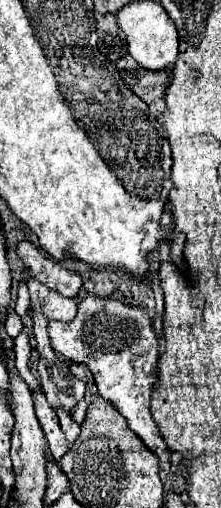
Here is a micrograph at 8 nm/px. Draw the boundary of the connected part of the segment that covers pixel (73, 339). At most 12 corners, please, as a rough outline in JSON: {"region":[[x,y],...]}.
{"region":[[84,292],[50,322],[54,352],[98,392],[168,472],[150,414],[160,354],[150,314]]}

